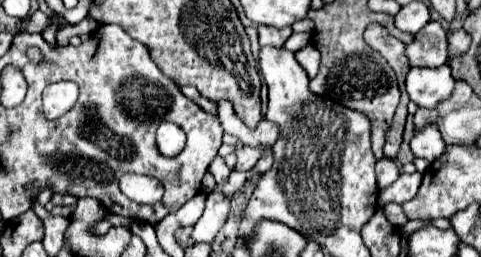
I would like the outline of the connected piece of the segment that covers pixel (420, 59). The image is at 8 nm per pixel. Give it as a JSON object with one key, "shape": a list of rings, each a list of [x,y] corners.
{"shape":[[[428,22],[424,30],[420,30],[412,44],[406,46],[406,54],[410,66],[418,68],[436,68],[448,62],[448,42],[446,30],[438,22]]]}

